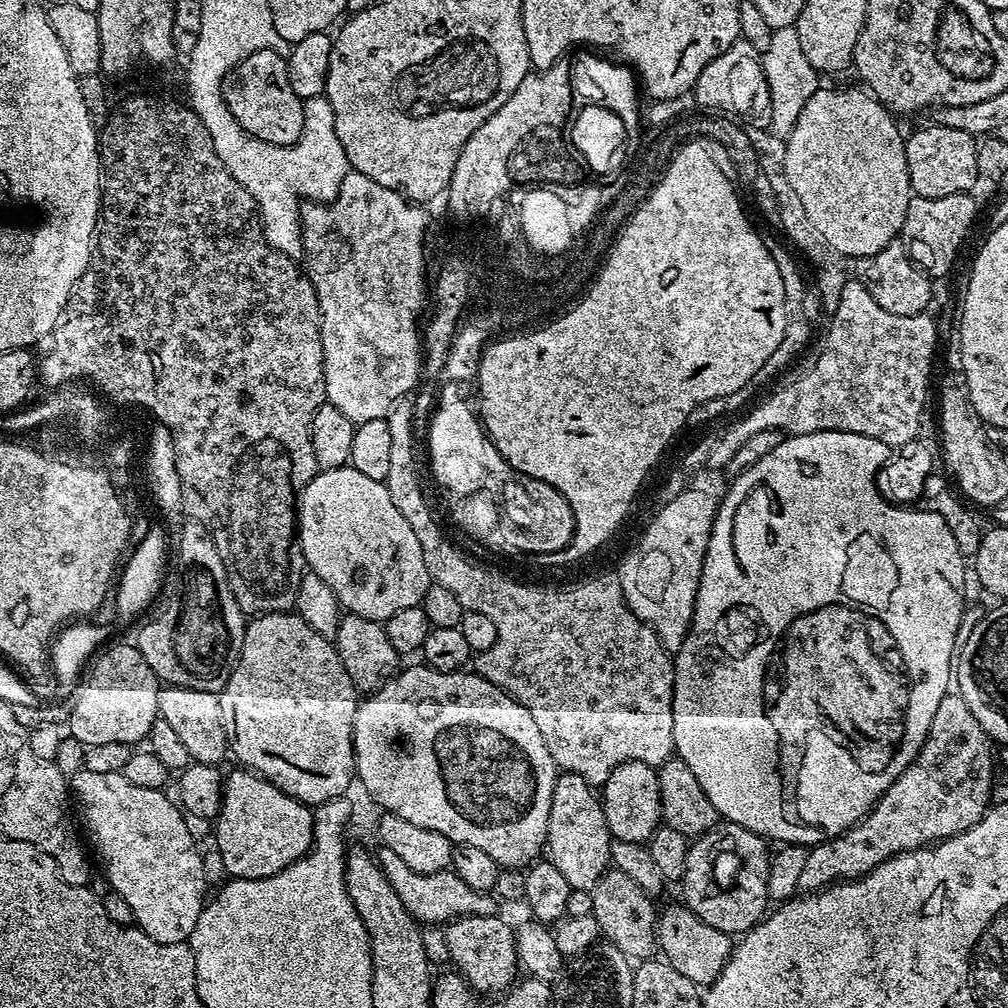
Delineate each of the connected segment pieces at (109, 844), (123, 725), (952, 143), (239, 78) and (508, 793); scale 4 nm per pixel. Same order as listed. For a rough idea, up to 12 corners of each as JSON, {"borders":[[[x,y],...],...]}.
{"borders":[[[83,768],[74,804],[108,888],[191,941],[204,858],[179,803]],[[120,644],[93,666],[66,725],[85,746],[139,745],[158,718],[146,658]],[[920,128],[904,142],[913,193],[971,193],[977,141]],[[258,50],[224,81],[238,126],[285,148],[304,135],[305,101],[287,59]],[[401,667],[359,701],[356,776],[385,813],[545,851],[554,758],[475,671]]]}

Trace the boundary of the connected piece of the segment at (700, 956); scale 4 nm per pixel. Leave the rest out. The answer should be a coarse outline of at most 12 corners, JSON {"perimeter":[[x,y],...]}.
{"perimeter":[[676,902],[658,916],[658,948],[678,974],[710,986],[733,937]]}

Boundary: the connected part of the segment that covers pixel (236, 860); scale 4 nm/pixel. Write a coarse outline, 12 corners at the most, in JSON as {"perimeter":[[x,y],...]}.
{"perimeter":[[227,773],[214,848],[229,877],[270,878],[312,847],[313,809]]}

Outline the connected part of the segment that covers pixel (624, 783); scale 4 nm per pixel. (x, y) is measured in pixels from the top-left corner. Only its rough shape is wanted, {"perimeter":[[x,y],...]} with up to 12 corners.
{"perimeter":[[626,762],[602,785],[613,841],[644,846],[661,827],[651,764]]}

